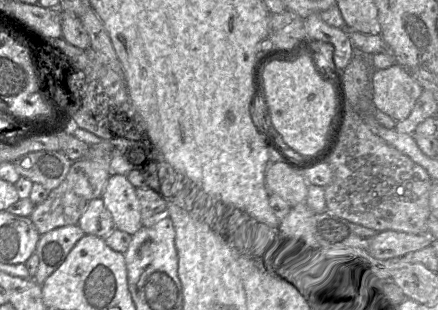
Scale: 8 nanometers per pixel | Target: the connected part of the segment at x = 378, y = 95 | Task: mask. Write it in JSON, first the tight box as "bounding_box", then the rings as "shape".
{"bounding_box":[372,64,422,122],"shape":[[[398,64],[372,74],[373,104],[396,122],[410,115],[422,91],[409,71]]]}

